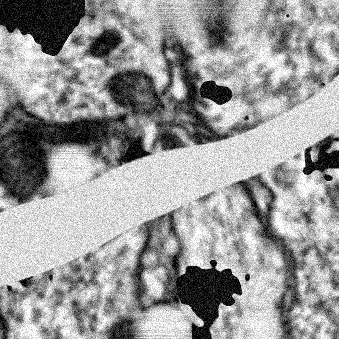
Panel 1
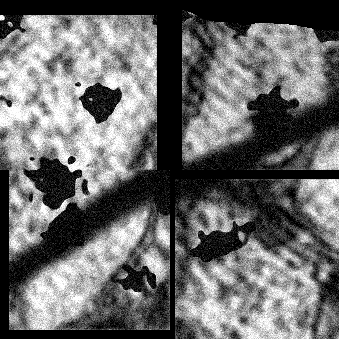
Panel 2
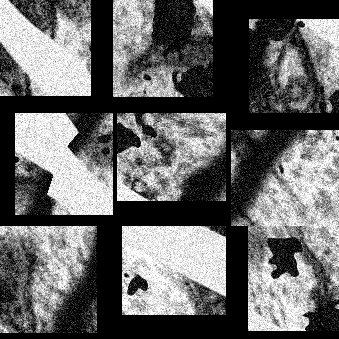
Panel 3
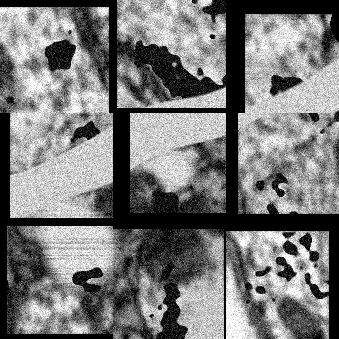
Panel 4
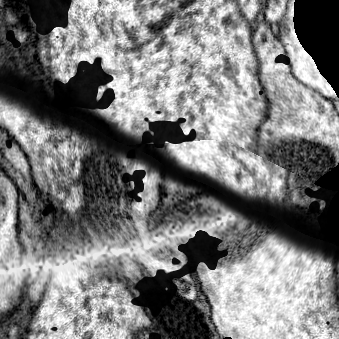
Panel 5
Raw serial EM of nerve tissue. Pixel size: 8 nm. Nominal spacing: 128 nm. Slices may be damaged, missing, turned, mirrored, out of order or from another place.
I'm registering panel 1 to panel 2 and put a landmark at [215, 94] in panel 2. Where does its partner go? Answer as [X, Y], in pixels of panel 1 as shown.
[146, 34]

